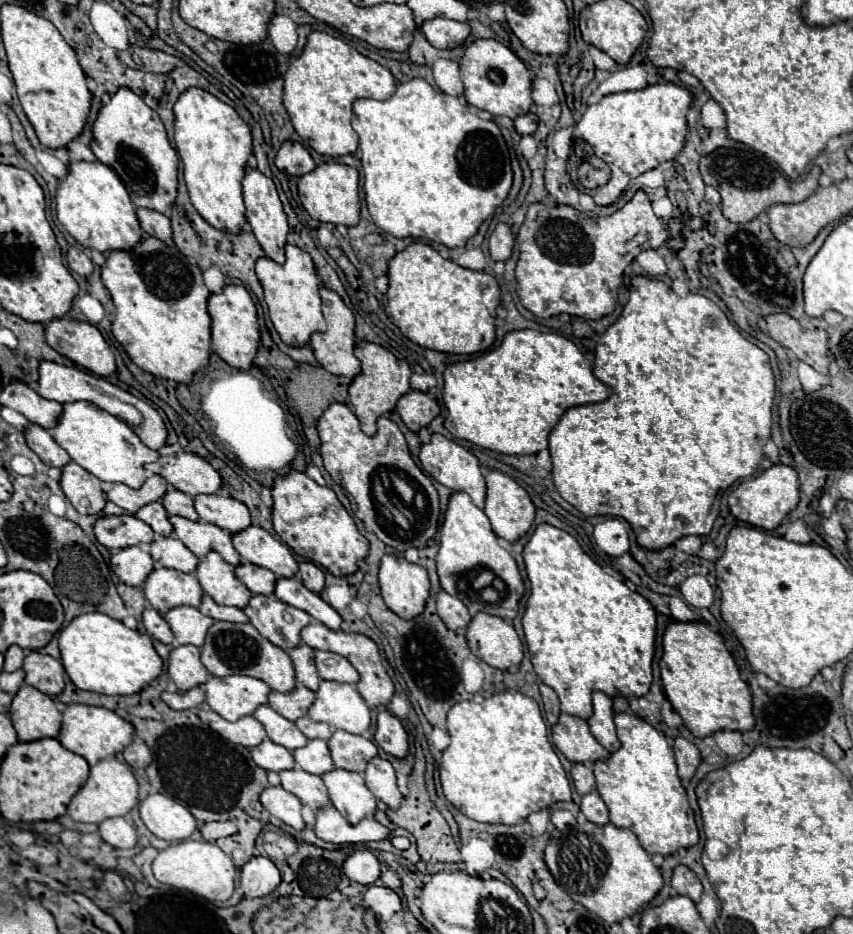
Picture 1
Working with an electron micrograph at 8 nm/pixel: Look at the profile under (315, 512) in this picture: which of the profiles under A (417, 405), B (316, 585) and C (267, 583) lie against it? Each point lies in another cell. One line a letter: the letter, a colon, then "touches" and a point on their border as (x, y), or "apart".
A: apart
B: touches (314, 563)
C: apart

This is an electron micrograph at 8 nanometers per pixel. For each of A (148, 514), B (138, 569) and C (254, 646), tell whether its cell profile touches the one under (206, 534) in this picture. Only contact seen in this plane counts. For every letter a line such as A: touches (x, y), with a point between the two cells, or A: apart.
A: touches (171, 524)
B: apart
C: apart

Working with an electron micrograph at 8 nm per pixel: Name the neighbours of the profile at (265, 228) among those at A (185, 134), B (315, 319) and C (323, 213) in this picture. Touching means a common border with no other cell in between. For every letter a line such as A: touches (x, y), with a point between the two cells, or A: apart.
A: touches (242, 196)
B: touches (275, 260)
C: apart

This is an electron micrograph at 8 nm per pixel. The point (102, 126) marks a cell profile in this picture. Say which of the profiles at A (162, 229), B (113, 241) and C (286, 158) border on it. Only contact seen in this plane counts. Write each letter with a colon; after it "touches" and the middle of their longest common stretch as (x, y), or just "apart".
A: touches (153, 210)
B: touches (119, 180)
C: apart

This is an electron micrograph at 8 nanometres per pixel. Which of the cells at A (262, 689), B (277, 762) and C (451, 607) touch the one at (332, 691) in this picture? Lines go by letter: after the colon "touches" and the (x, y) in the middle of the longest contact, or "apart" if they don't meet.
A: apart
B: apart
C: apart

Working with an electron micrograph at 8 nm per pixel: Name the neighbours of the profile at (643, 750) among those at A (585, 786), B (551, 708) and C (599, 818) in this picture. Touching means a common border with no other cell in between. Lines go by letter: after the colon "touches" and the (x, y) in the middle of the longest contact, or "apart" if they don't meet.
A: touches (594, 777)
B: apart
C: touches (604, 803)

